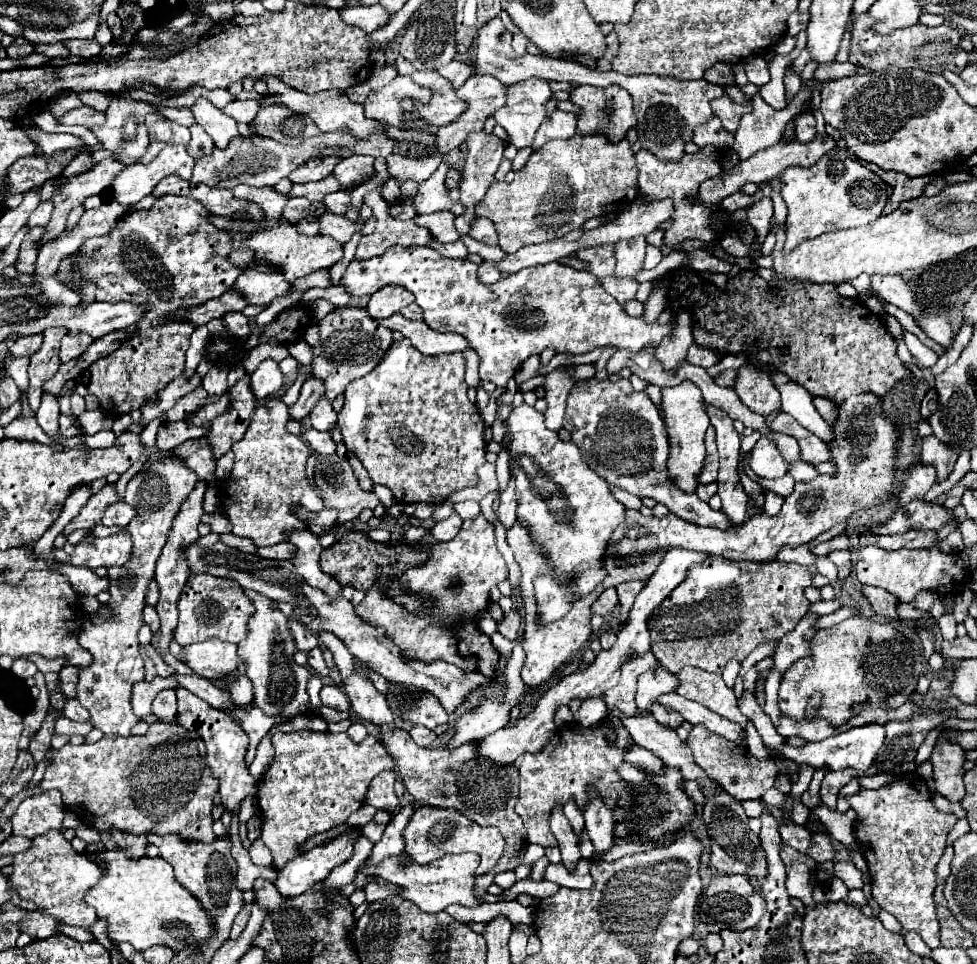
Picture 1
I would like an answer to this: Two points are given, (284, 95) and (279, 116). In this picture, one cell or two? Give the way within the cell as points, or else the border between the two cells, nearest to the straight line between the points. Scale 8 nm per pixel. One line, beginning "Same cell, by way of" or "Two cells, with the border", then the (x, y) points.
Two cells, with the border (273, 105), (289, 107), (296, 114), (310, 117), (321, 132)

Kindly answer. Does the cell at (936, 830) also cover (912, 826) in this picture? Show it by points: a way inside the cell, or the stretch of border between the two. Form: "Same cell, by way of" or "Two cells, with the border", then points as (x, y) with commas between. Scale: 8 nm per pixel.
Same cell, by way of (925, 827)

